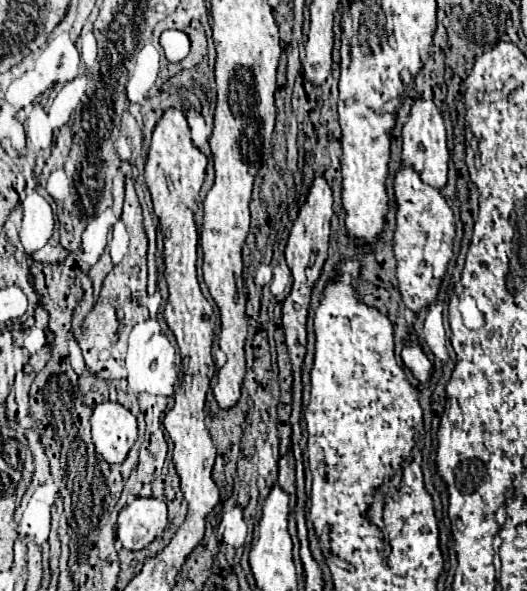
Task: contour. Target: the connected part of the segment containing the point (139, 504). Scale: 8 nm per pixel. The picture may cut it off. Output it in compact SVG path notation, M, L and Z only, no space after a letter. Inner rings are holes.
M135 498L117 518L117 538L125 550L143 550L167 526L167 506L159 498Z

